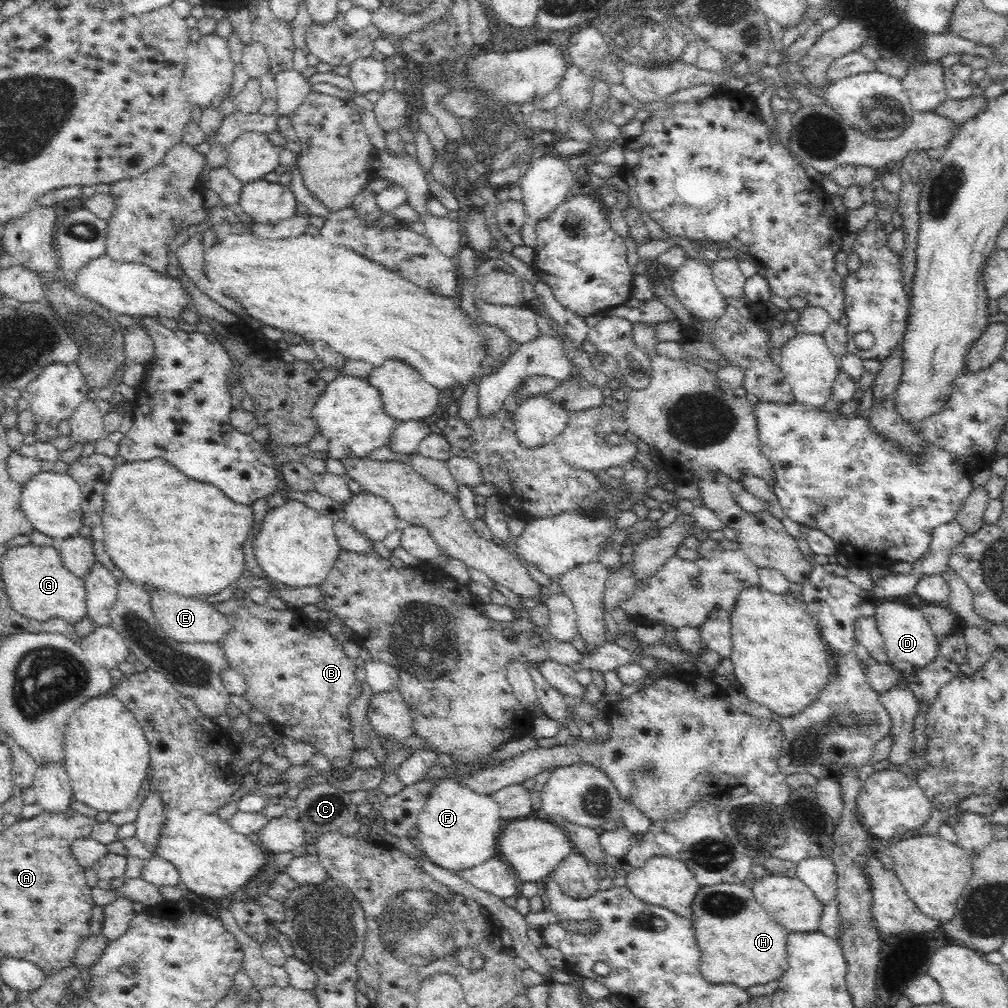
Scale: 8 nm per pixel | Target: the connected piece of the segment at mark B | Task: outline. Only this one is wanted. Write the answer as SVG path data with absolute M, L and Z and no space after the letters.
M231 597L226 602L218 602L216 604L208 603L208 605L214 607L216 611L223 614L230 623L230 630L224 638L221 638L216 645L222 649L228 666L240 673L246 681L246 692L242 694L242 697L246 702L250 704L250 708L259 710L262 714L268 717L268 721L273 725L274 729L283 737L290 738L292 741L303 742L314 747L315 752L322 754L327 758L331 769L344 768L351 760L353 743L351 734L351 725L349 722L349 706L355 698L358 698L362 694L362 688L360 687L360 681L356 679L356 664L355 660L346 655L342 642L336 640L334 635L325 628L325 622L314 621L305 615L300 609L288 608L286 610L276 610L270 606L270 603L256 604L249 597L235 598Z

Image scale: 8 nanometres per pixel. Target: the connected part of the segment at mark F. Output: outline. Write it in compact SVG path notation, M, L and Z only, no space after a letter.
M450 774L432 780L432 790L418 814L415 828L426 857L455 872L472 868L498 855L497 840L501 834L502 819L499 804L490 795L479 795Z

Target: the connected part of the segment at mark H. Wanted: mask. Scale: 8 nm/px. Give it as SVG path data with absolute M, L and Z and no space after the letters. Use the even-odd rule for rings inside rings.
M742 883L701 886L691 904L691 922L699 946L699 974L710 985L728 983L741 990L768 984L782 977L787 964L789 932L768 916L755 901L750 887Z

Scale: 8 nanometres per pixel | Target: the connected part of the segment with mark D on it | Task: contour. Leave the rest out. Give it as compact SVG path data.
M880 599L874 606L872 619L880 631L889 663L895 670L913 673L924 668L937 654L940 639L932 632L927 619L920 609L910 607L892 599Z

